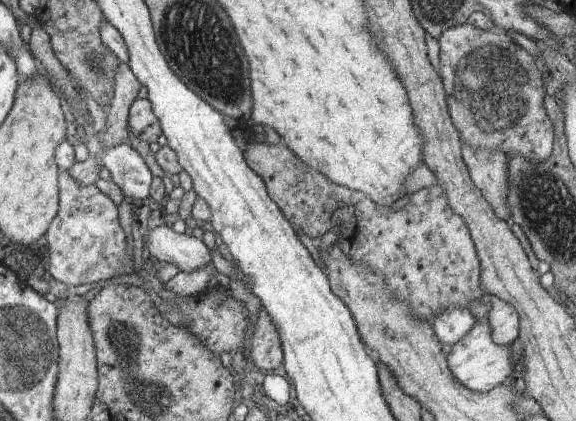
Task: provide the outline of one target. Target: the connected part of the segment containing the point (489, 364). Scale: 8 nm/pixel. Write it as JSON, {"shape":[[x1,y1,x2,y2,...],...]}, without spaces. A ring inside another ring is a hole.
{"shape":[[486,319,477,320,474,329,461,342,455,345,452,353,446,357,450,373,471,392,486,393,496,386,512,380,518,373,520,364,511,364,511,346,495,344,490,336]]}

